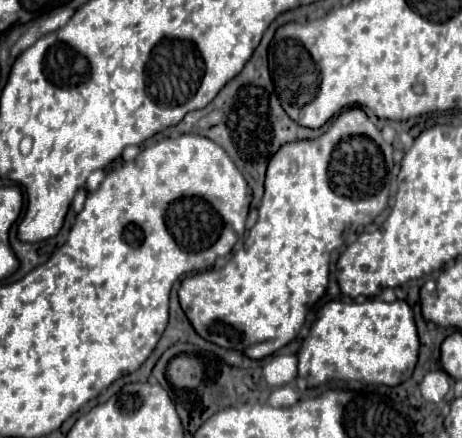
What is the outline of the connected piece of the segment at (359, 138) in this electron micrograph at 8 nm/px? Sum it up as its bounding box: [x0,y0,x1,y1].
[178,107,388,359]

